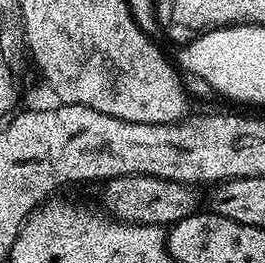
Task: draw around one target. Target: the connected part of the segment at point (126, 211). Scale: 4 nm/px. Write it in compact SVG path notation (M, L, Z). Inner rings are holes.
M132 173L129 177L112 177L102 186L102 208L118 220L131 225L161 225L170 227L182 217L190 217L200 208L199 193L194 184L170 181L144 173Z

